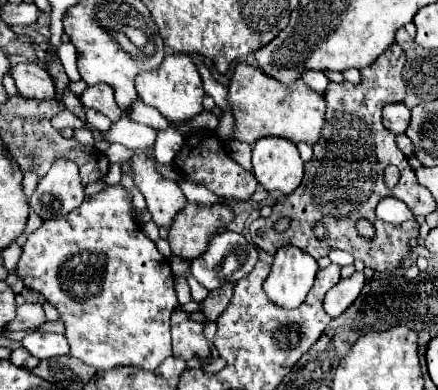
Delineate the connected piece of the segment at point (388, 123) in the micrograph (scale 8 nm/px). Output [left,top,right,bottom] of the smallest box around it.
[383,103,409,135]

